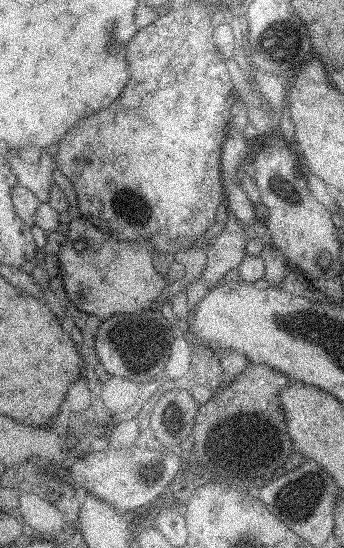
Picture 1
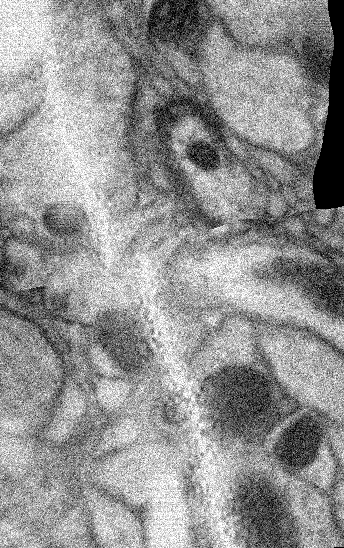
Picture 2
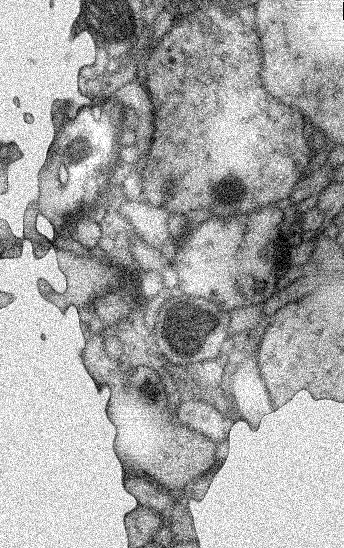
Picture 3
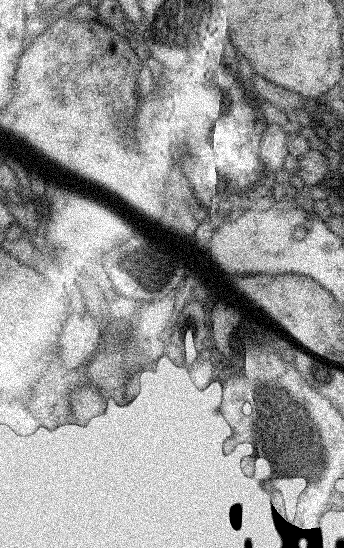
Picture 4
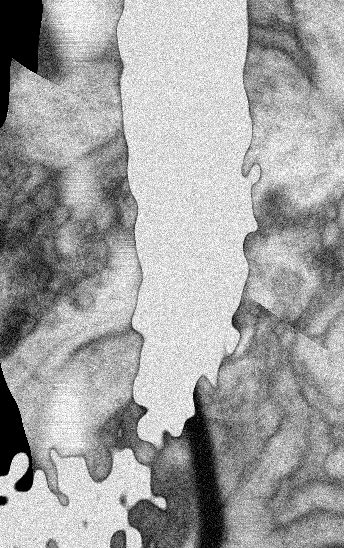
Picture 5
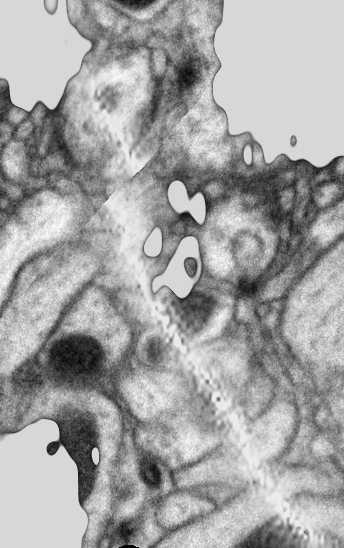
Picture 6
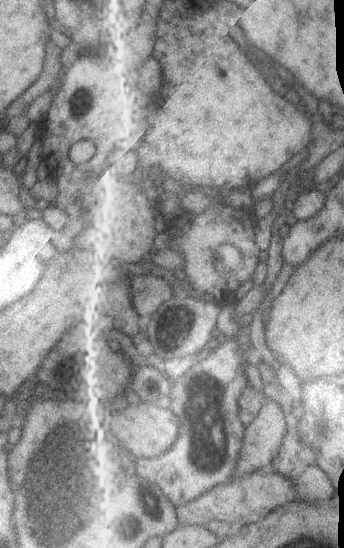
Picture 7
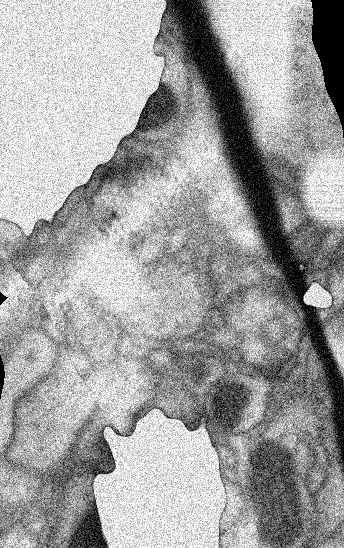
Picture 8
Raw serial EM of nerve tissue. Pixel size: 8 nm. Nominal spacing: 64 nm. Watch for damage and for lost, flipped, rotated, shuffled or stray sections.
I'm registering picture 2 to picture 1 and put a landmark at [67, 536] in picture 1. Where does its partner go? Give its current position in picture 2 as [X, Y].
[84, 543]

